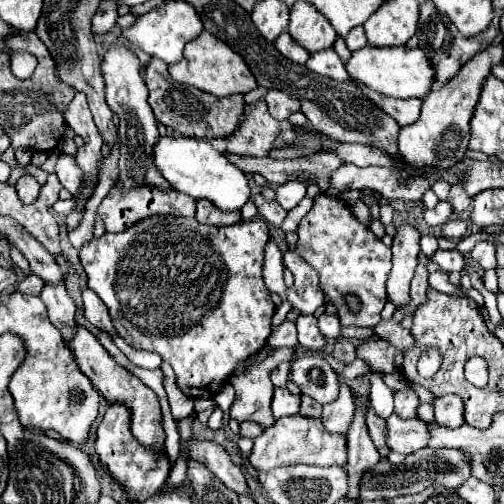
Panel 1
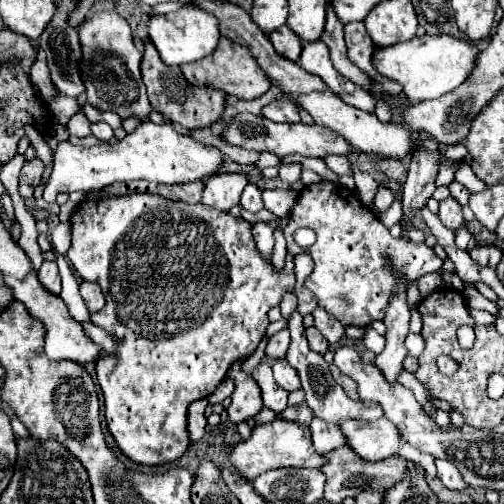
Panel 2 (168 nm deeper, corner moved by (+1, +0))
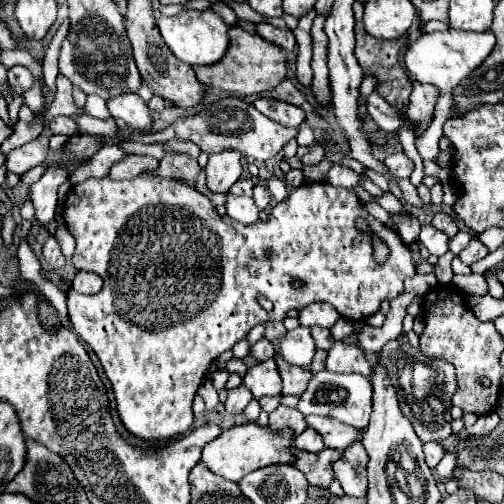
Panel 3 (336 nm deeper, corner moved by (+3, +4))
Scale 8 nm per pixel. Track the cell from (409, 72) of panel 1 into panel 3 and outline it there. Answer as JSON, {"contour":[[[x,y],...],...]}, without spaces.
{"contour":[[[450,28],[446,32],[422,34],[416,42],[408,46],[408,52],[404,54],[404,64],[410,78],[420,80],[424,84],[434,84],[440,88],[432,124],[428,126],[428,130],[416,136],[416,148],[422,160],[434,160],[438,156],[438,148],[434,144],[438,144],[438,140],[442,138],[442,124],[446,122],[446,118],[452,116],[452,90],[460,84],[462,78],[466,78],[474,68],[478,68],[488,58],[494,44],[496,44],[496,38],[492,32],[472,34],[472,32],[460,32]]]}

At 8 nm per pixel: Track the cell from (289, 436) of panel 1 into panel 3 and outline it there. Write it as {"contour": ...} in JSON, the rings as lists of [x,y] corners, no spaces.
{"contour":[[[254,422],[244,426],[234,426],[224,430],[216,440],[208,442],[202,450],[202,464],[214,472],[216,476],[222,476],[224,480],[238,482],[244,474],[270,466],[270,464],[284,464],[292,460],[292,446],[294,446],[294,434],[290,432],[272,432],[268,426],[258,426]]]}

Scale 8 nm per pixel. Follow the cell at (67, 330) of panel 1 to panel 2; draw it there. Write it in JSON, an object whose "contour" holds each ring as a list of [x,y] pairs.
{"contour":[[[44,262],[42,268],[38,270],[38,280],[48,292],[60,294],[60,272],[56,262]]]}

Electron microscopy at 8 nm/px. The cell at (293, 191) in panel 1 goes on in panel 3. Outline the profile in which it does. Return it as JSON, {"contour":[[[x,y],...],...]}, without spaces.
{"contour":[[[256,184],[254,186],[254,202],[256,202],[256,206],[260,208],[260,210],[264,210],[266,206],[268,206],[268,202],[270,202],[270,192],[266,190],[266,188],[262,188],[260,184]]]}

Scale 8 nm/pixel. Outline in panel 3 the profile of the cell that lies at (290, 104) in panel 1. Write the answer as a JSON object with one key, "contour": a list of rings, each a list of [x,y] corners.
{"contour":[[[256,98],[252,102],[252,106],[262,112],[266,118],[278,122],[278,124],[284,124],[284,126],[290,126],[290,128],[298,128],[304,120],[304,110],[294,106],[294,104],[288,104],[288,102],[280,102],[280,100],[274,100],[274,98]]]}

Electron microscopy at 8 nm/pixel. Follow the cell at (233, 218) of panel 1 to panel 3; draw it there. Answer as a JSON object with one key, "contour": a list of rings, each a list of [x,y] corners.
{"contour":[[[220,152],[212,154],[206,166],[206,180],[208,188],[212,192],[228,192],[230,186],[242,176],[242,164],[240,164],[242,154],[240,152]]]}

